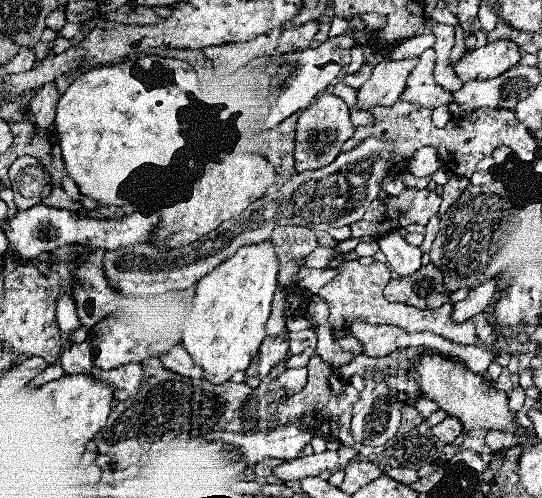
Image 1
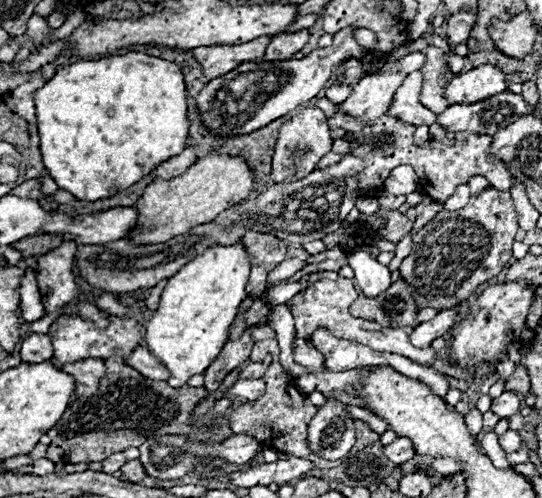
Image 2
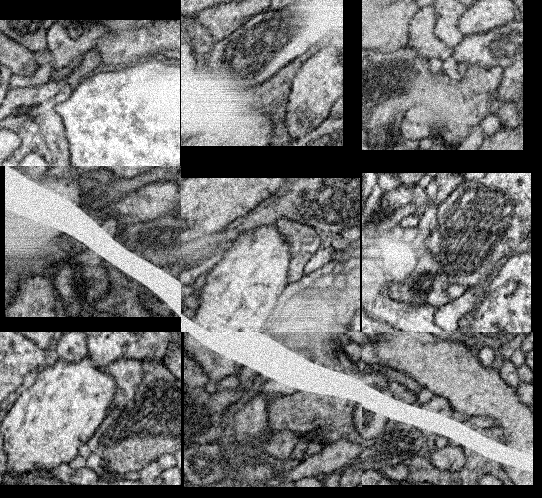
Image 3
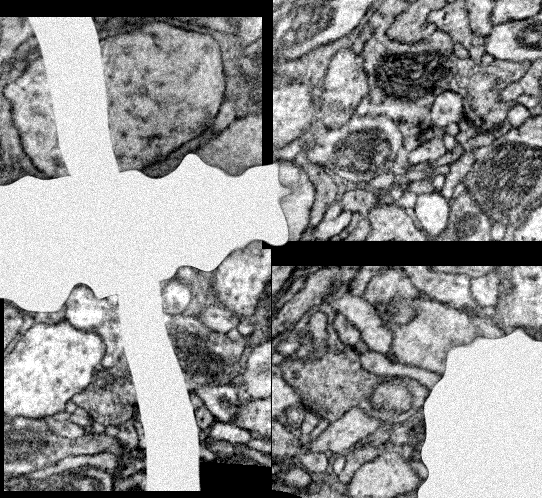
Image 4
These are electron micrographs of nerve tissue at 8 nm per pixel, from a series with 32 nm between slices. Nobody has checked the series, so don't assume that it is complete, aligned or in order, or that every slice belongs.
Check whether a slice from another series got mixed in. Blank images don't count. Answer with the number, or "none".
none

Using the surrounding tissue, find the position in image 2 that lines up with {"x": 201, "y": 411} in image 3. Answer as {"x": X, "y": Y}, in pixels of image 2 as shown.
{"x": 165, "y": 405}

